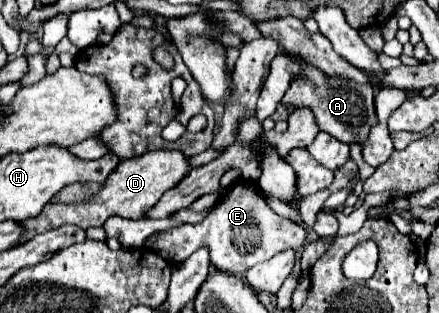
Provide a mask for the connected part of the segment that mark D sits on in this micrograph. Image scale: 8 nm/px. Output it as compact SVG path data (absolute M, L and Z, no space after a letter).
M156 150L156 152L146 152L140 158L128 158L120 160L118 168L114 174L106 178L106 184L100 192L96 192L90 200L84 202L72 202L72 204L60 204L60 202L50 202L34 220L24 220L24 236L18 240L18 244L32 240L32 236L58 228L62 224L76 224L82 230L90 226L104 226L106 218L110 216L120 216L120 218L130 218L138 220L144 216L148 208L152 208L166 190L174 188L186 174L190 172L188 158L182 156L178 150Z

